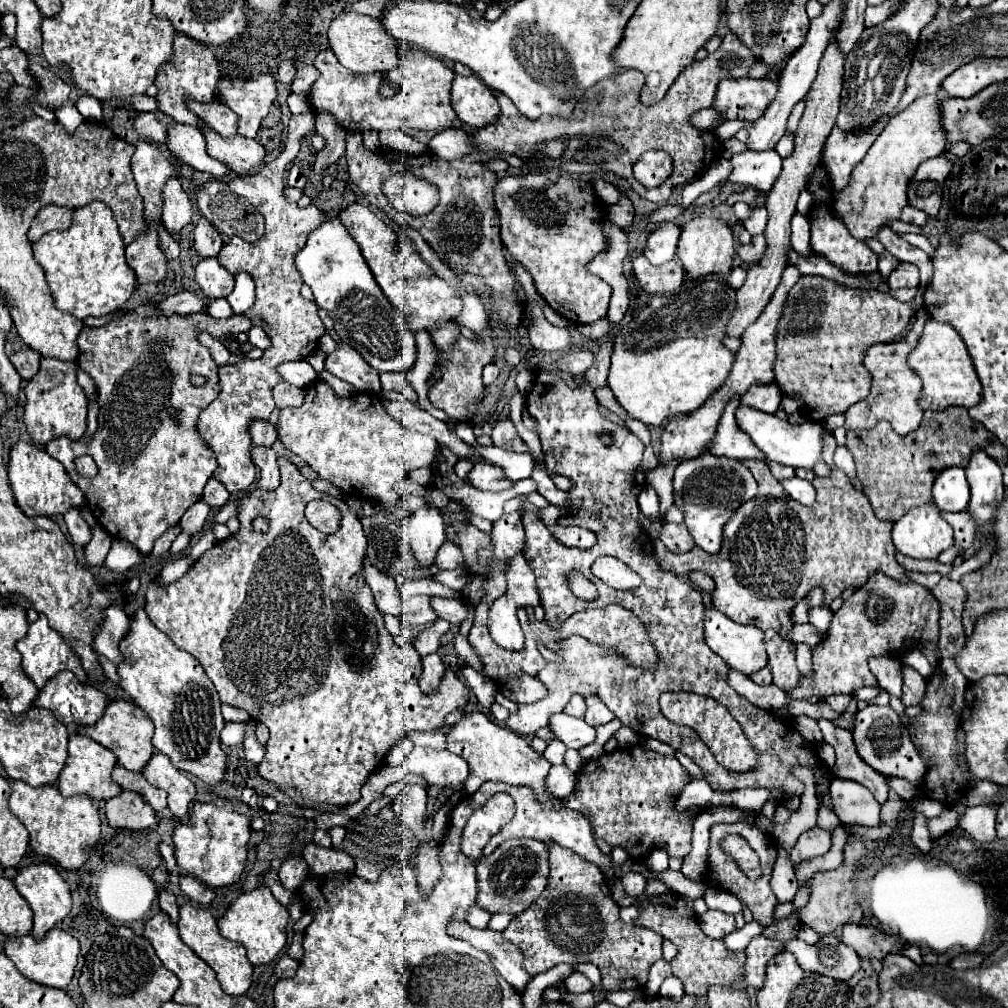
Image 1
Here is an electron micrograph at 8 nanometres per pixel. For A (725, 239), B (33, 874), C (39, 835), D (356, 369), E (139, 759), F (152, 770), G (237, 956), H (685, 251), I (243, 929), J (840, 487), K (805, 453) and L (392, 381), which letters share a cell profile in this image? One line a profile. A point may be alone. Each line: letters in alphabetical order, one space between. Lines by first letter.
A H
B
C
D
E
F
G
I
J
K
L

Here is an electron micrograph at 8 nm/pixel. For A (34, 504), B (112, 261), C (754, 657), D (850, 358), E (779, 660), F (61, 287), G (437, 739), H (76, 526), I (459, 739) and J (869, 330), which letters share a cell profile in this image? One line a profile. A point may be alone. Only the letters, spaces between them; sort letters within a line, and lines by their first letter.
A
B F
C
D J
E
G
H
I

